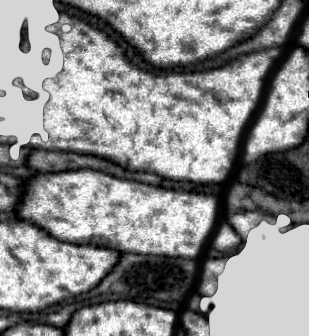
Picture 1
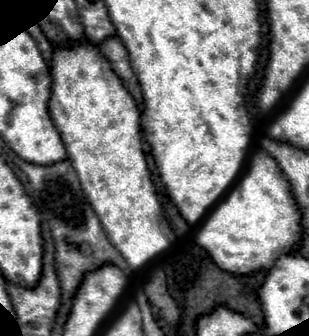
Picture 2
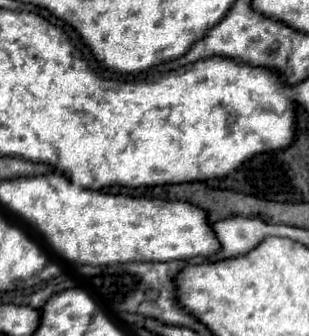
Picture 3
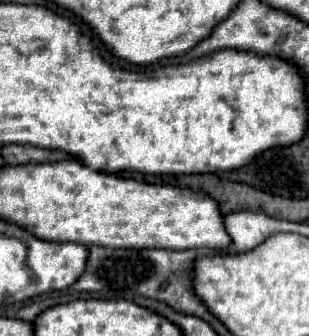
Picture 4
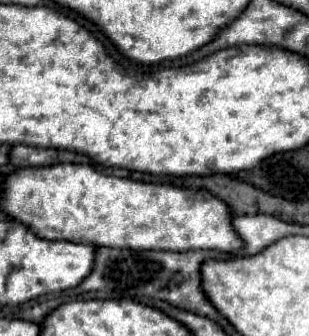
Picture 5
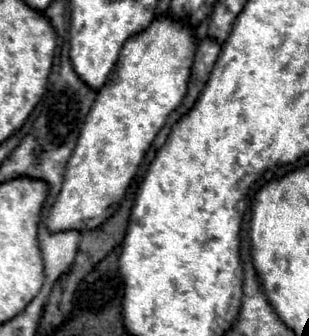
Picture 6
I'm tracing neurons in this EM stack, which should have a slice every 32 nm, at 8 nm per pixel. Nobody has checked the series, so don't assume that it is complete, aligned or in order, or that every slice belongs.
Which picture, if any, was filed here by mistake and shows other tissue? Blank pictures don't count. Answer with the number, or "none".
none

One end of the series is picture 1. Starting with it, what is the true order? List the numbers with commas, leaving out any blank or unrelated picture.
1, 6, 5, 2, 4, 3

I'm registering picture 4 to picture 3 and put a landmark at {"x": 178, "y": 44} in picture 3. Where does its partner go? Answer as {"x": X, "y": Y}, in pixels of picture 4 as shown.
{"x": 183, "y": 38}

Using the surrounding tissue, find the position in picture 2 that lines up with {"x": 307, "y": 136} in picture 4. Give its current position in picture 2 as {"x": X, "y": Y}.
{"x": 234, "y": 272}

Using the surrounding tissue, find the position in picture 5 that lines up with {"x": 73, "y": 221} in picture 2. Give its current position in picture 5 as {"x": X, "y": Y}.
{"x": 148, "y": 272}

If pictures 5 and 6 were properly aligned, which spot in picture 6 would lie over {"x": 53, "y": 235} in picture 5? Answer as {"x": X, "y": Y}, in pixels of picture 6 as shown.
{"x": 125, "y": 50}

